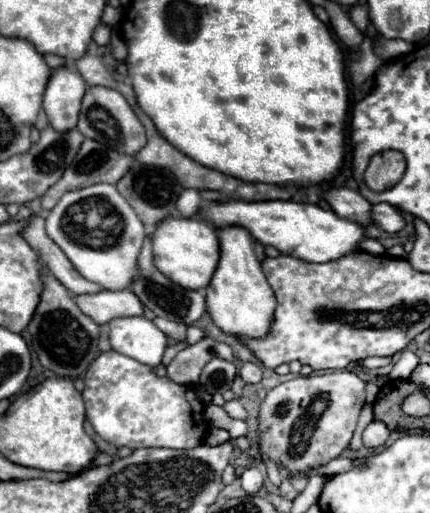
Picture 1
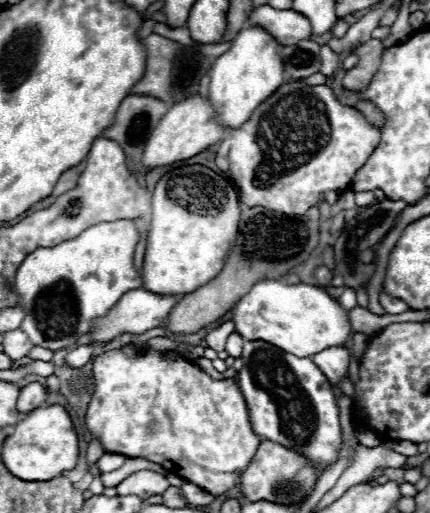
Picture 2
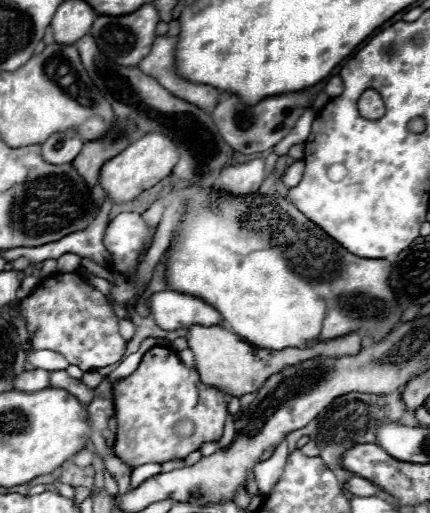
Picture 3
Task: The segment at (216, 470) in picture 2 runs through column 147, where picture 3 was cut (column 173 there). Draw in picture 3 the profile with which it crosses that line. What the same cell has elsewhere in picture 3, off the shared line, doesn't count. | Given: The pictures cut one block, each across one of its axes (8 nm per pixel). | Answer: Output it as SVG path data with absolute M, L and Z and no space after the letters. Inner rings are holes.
M162 346L150 348L144 354L136 372L114 384L114 406L118 422L114 454L130 468L138 468L148 462L162 464L176 458L186 458L188 454L196 452L204 442L216 442L222 436L222 428L228 416L226 396L220 390L202 384L194 368L188 368L174 350Z

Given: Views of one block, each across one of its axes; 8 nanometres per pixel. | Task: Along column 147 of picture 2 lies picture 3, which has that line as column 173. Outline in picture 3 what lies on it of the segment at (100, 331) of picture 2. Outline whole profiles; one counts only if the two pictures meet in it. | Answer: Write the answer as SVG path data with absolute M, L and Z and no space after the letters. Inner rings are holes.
M162 290L150 298L150 310L156 324L164 330L188 330L192 326L224 326L216 308L198 296L176 290Z

